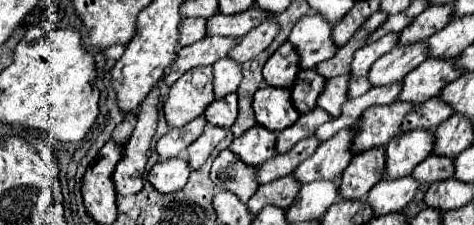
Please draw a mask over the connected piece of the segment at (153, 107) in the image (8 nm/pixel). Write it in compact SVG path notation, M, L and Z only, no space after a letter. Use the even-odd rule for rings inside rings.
M155 87L153 93L141 103L141 111L137 115L137 125L129 143L123 149L123 155L113 171L113 183L117 195L135 195L143 187L143 171L147 163L147 151L151 147L155 129L157 129L157 103L159 103L159 89Z

